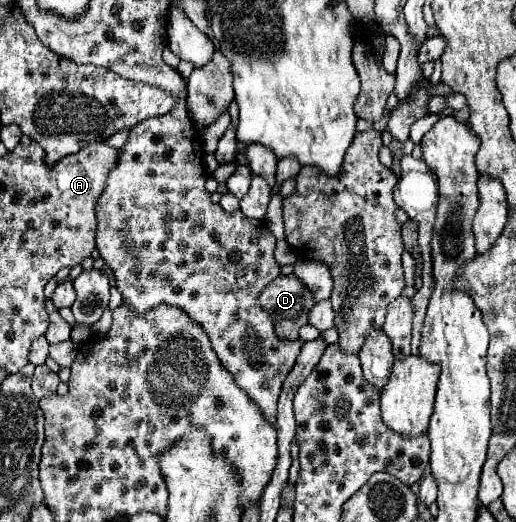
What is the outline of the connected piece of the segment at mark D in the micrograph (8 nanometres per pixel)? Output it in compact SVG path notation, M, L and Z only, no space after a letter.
M294 275L274 279L258 297L258 305L272 317L274 333L282 341L298 339L298 329L308 323L308 311L314 303L312 293Z

